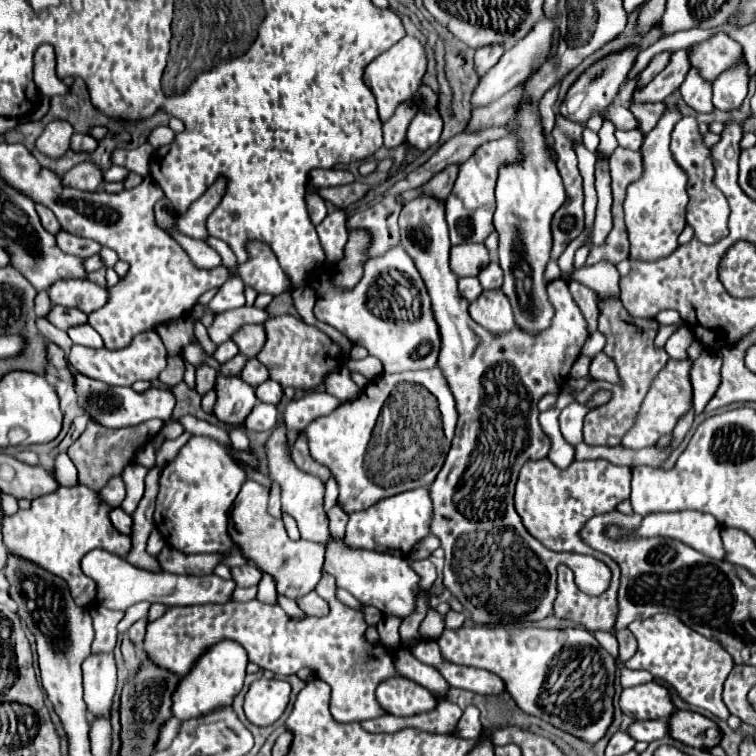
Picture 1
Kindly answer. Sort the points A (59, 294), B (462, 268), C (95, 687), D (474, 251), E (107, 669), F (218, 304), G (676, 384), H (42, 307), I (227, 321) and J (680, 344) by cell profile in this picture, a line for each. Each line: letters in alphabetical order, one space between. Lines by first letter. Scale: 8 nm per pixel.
A
B D
C E
F
G
H
I
J

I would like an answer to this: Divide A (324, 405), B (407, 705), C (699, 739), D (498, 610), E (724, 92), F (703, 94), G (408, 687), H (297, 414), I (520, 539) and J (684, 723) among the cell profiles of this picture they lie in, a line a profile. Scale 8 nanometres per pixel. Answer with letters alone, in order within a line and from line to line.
A H
B G
C J
D I
E
F

